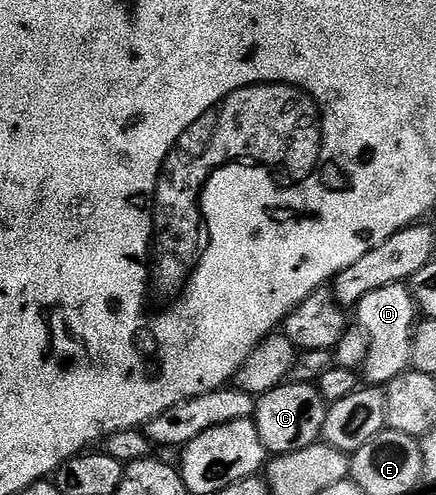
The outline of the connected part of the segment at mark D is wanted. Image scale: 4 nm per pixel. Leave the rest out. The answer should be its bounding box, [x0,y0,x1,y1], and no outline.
[358,282,418,387]

